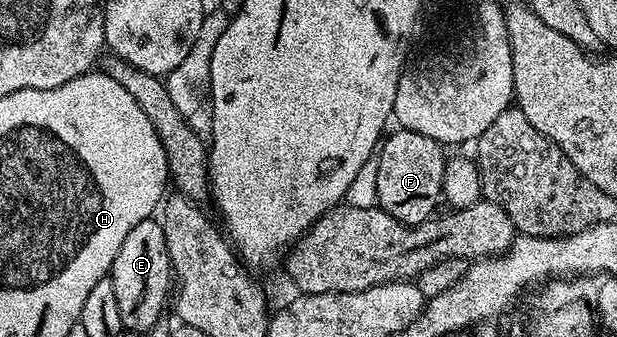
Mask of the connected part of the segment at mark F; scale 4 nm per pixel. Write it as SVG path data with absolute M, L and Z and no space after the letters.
M398 128L396 132L390 132L382 140L376 154L379 175L375 175L375 201L383 211L387 211L387 215L405 225L418 225L430 220L438 212L437 204L442 204L441 188L447 154L439 142L427 139L427 135L419 135L419 131Z

